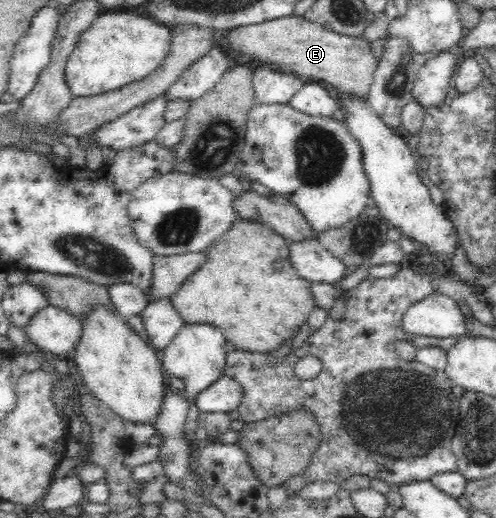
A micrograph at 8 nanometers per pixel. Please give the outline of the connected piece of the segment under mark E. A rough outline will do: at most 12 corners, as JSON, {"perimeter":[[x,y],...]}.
{"perimeter":[[285,16],[237,26],[229,50],[368,96],[369,42]]}

